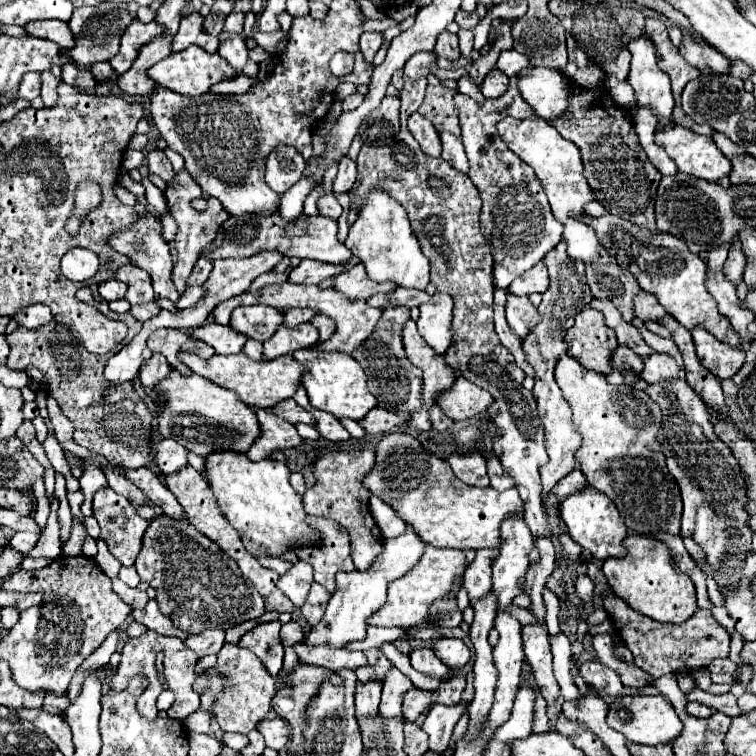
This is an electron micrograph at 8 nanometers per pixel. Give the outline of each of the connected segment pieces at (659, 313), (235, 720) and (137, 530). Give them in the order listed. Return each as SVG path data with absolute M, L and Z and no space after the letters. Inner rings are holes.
M646 291L634 295L634 307L636 307L636 317L640 317L642 321L658 323L664 315L668 315L666 309L656 301L656 297Z
M224 643L224 647L220 649L214 671L224 673L226 677L226 689L222 691L222 695L218 697L214 705L214 717L218 725L226 733L248 735L256 727L256 723L270 711L272 697L276 695L274 679L268 675L268 671L262 667L262 663L256 659L252 651L242 649L238 645L230 645L230 643ZM222 663L226 663L224 671L222 671Z
M110 487L100 489L100 491L94 495L94 505L92 505L92 509L94 509L94 517L98 519L98 525L100 525L100 539L106 541L108 551L110 551L124 567L132 567L136 555L140 553L142 537L144 537L146 529L150 527L150 523L138 515L138 509L136 509L126 497L120 497L120 495L114 493Z

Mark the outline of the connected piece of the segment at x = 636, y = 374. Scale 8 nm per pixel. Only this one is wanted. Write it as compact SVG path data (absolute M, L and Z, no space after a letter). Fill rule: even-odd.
M618 345L612 353L612 371L606 373L606 381L612 385L634 385L640 379L640 371L644 369L642 357L634 355L634 351L626 345Z

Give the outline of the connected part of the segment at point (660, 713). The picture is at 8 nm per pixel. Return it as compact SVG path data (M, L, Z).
M626 695L618 699L610 699L608 723L616 731L620 731L628 741L642 745L658 745L658 743L674 741L684 729L672 703L662 695Z

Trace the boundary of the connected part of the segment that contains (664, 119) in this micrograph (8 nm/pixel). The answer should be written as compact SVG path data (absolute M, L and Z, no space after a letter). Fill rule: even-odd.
M642 35L628 45L628 51L632 53L628 83L634 89L636 107L652 109L658 125L668 125L674 99L670 91L670 79L656 63L654 45L650 43L650 39L646 39L646 35Z

